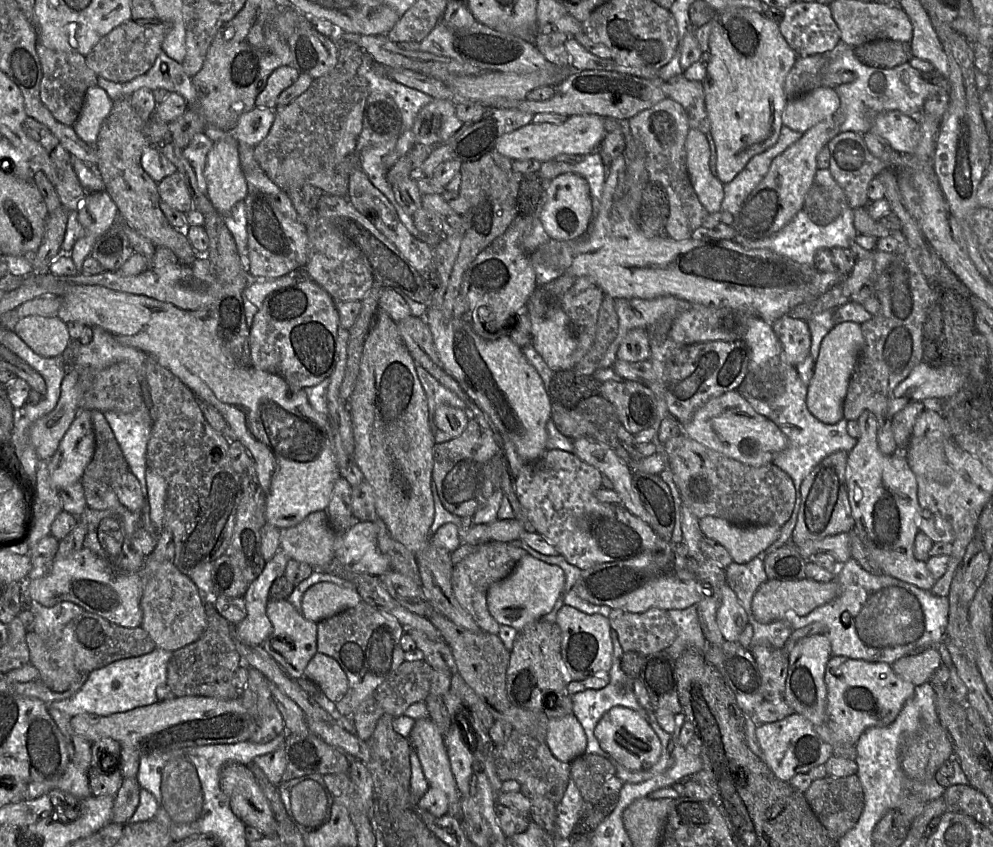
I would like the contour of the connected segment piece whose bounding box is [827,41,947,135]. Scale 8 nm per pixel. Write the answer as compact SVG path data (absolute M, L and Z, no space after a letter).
M842 41L829 53L827 74L838 71L851 71L855 74L852 82L835 87L840 99L840 107L833 115L836 117L839 133L856 132L864 135L873 126L874 118L883 111L897 110L916 118L923 112L925 100L939 89L947 89L924 80L921 72L909 62L891 69L878 69L864 65L857 60L853 47Z

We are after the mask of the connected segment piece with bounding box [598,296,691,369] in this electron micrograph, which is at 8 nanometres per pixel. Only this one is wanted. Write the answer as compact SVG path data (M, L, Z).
M661 296L654 299L617 298L615 310L618 316L616 338L606 350L599 368L612 367L617 359L617 352L627 333L636 328L648 331L662 318L662 314L671 314L674 319L690 307L690 303L673 296Z

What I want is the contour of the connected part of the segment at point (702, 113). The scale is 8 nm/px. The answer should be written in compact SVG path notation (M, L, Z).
M681 74L667 81L660 80L659 84L667 98L678 102L684 108L690 129L697 129L704 134L710 132L702 82L688 80Z

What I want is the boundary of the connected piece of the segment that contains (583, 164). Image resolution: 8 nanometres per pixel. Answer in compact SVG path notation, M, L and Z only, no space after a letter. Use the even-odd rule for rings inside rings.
M595 151L584 156L580 161L573 164L573 172L584 177L589 183L593 220L600 209L604 182L606 180L606 167L602 155Z

